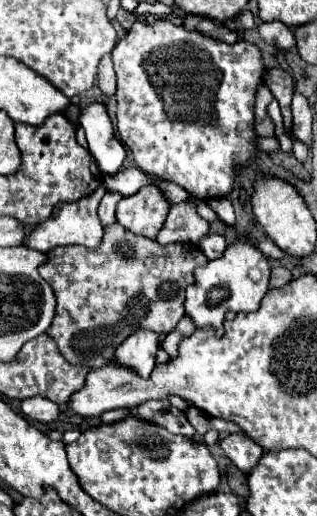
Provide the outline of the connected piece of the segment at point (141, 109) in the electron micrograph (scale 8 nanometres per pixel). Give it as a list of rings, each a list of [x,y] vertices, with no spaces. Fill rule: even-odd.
[[[169,20],[155,24],[133,22],[127,34],[111,52],[117,72],[117,132],[125,148],[131,150],[135,164],[149,176],[175,182],[199,200],[225,198],[233,192],[233,172],[241,174],[255,158],[255,94],[265,84],[267,68],[259,46],[239,40],[225,44],[201,34],[175,26]]]

